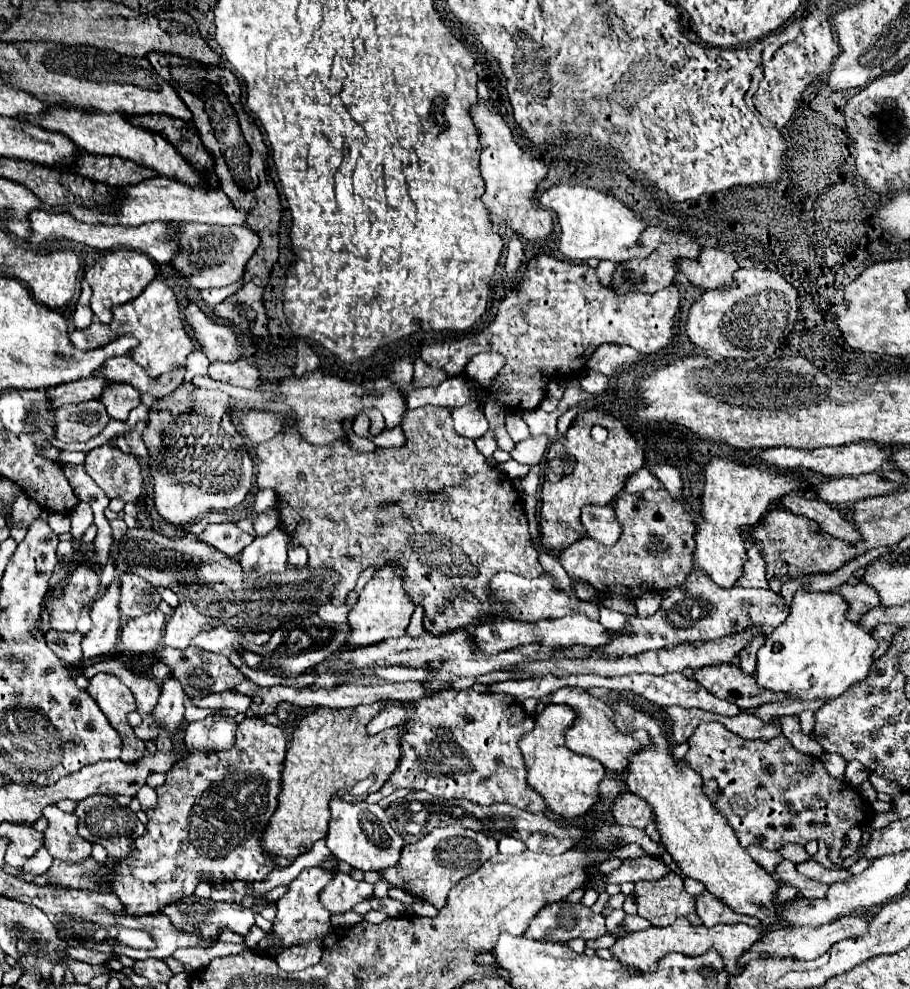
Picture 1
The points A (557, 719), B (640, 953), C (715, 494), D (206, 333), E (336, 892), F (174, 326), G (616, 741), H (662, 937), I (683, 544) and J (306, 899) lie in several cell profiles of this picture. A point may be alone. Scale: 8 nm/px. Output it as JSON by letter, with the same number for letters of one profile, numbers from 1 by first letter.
{"A":1,"B":2,"C":3,"D":4,"E":5,"F":6,"G":7,"H":2,"I":8,"J":9}

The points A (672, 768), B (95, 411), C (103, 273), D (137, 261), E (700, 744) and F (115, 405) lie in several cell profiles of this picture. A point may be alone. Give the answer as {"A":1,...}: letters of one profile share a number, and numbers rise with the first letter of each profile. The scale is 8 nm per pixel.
{"A":1,"B":2,"C":3,"D":3,"E":4,"F":5}

